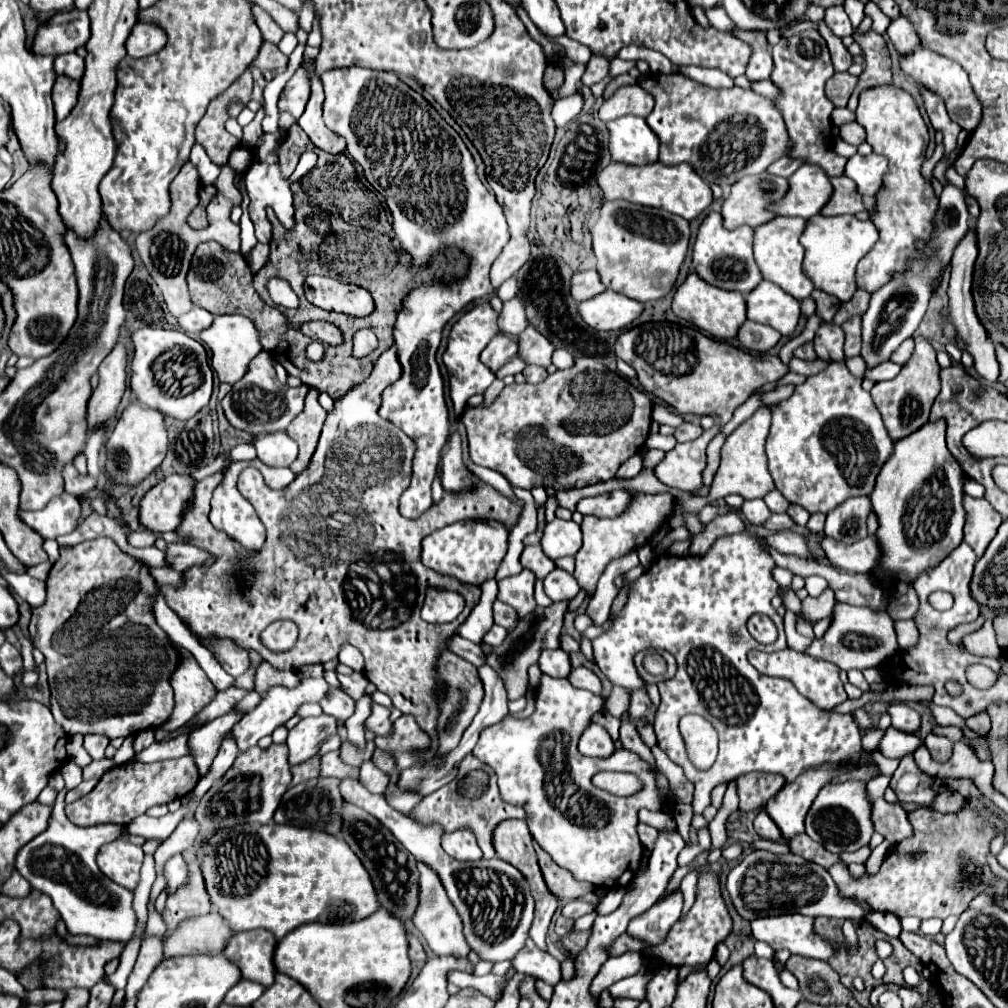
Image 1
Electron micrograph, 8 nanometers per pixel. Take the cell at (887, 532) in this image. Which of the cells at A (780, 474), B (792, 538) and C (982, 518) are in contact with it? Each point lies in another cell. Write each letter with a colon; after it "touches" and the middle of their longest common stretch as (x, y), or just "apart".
A: touches (880, 469)
B: apart
C: touches (965, 517)

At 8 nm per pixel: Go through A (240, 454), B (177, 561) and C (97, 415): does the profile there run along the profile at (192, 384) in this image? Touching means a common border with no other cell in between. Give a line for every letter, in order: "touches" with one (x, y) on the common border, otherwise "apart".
A: apart
B: apart
C: touches (127, 379)

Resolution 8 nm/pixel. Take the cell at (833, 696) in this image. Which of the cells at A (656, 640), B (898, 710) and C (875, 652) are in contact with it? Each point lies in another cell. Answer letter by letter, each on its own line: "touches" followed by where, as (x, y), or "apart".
A: touches (781, 676)
B: apart
C: touches (823, 659)

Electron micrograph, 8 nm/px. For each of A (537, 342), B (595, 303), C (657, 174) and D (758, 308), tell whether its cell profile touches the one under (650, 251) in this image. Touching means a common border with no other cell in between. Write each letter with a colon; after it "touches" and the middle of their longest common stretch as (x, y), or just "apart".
A: apart
B: touches (625, 295)
C: touches (647, 206)
D: apart

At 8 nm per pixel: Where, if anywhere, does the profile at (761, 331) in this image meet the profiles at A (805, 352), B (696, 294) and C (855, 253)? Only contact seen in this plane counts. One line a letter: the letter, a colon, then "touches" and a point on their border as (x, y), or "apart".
A: apart
B: touches (739, 327)
C: apart

